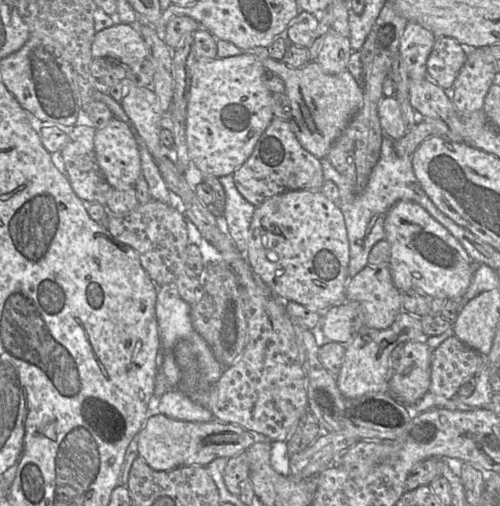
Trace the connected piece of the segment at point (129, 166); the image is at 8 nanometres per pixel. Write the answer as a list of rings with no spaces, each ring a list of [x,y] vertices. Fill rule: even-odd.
[[[112,118],[104,128],[96,130],[94,148],[98,165],[112,188],[135,188],[135,183],[142,174],[141,159],[138,144],[129,124]]]

